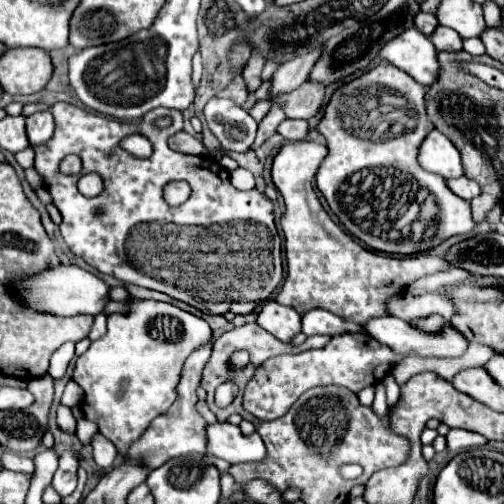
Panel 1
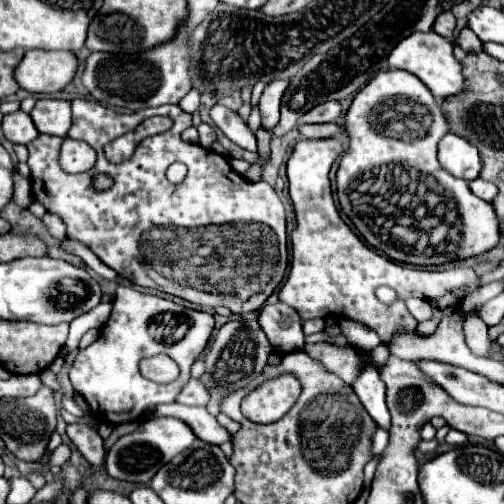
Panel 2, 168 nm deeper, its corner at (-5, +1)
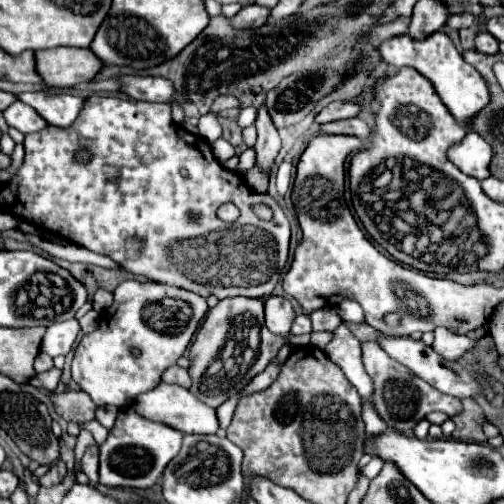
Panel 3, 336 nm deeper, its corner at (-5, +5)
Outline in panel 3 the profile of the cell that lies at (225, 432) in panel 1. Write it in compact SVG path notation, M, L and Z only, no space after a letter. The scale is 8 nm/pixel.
M164 380L158 382L158 386L154 386L154 390L140 394L134 400L134 408L144 418L148 418L152 422L162 422L174 430L180 430L182 434L216 434L216 430L218 430L218 418L216 418L214 408L206 406L204 402L198 402L198 398L192 396L182 386L174 386Z

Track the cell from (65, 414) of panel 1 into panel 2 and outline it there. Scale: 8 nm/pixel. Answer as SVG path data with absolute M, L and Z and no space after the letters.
M68 424L66 434L90 464L98 466L104 462L104 440L98 436L98 430L86 424Z

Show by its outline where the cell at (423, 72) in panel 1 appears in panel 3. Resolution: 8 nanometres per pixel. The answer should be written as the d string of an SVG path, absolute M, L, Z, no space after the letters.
M436 32L436 34L428 36L422 42L412 40L408 34L394 36L394 38L386 40L380 46L380 54L394 68L412 66L420 74L424 74L434 84L438 96L442 98L442 102L446 104L446 108L450 110L450 114L464 128L474 120L474 116L478 114L478 110L482 110L490 102L490 92L488 92L488 86L486 86L484 78L478 74L478 70L474 66L470 66L462 58L462 54L454 48L452 40L444 32Z

